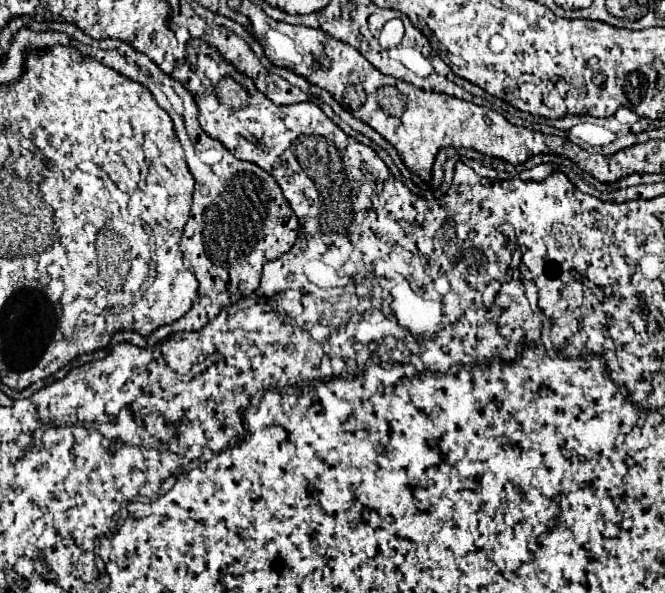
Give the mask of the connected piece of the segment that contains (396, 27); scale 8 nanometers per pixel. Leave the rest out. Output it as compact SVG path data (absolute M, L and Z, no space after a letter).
M391 19L391 21L385 23L385 27L383 27L383 31L381 31L379 45L381 45L383 49L393 49L393 47L397 47L397 45L401 43L403 35L405 35L405 31L403 31L401 19Z

